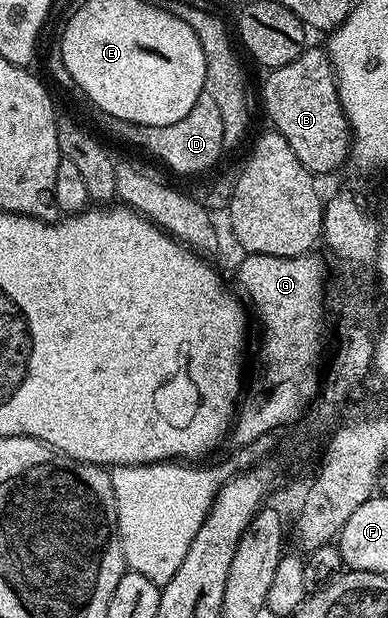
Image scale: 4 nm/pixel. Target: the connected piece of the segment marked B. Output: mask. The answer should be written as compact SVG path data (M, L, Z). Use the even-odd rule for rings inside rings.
M314 44L307 45L306 49L300 52L300 56L296 56L296 60L273 67L267 74L270 75L262 82L262 106L270 117L269 125L277 130L280 136L284 136L284 140L288 140L292 152L296 152L296 160L300 160L300 164L304 164L304 168L308 168L311 174L321 176L332 173L346 157L351 157L352 131L340 102L338 81L329 53L323 47L321 50Z

